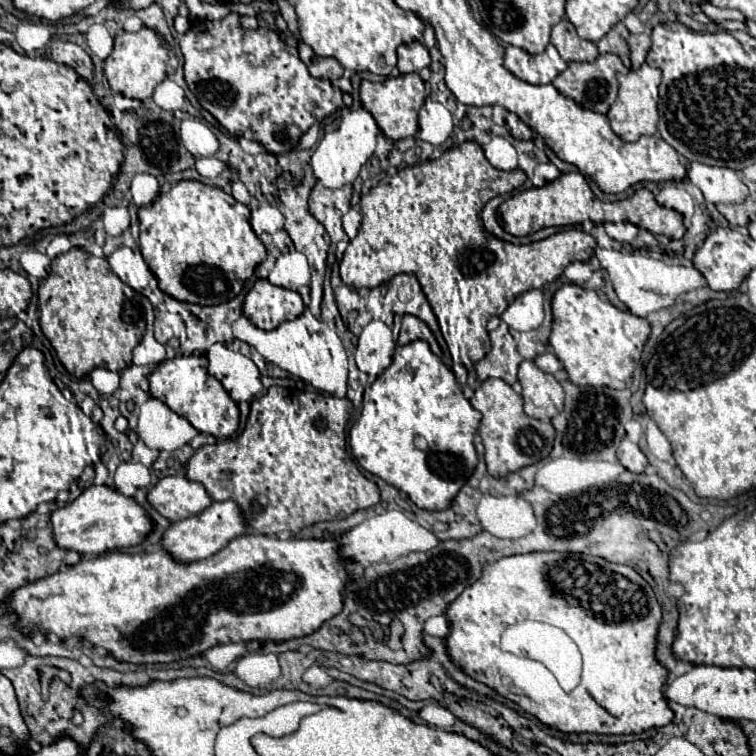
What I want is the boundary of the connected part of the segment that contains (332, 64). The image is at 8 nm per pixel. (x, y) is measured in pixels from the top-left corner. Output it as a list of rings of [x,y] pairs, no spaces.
[[[306,43],[298,45],[298,53],[300,53],[300,59],[306,63],[308,71],[312,73],[312,77],[334,81],[334,79],[338,79],[338,77],[344,75],[344,67],[336,59],[316,55]]]

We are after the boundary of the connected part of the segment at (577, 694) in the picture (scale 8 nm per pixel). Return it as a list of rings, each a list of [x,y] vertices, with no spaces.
[[[510,555],[486,565],[482,577],[474,585],[464,589],[464,593],[446,609],[446,615],[450,617],[450,635],[446,639],[446,647],[452,661],[464,667],[464,671],[474,679],[490,685],[500,695],[508,697],[528,713],[536,715],[542,724],[552,729],[566,733],[588,731],[615,735],[640,734],[652,727],[668,725],[668,721],[672,721],[674,717],[674,711],[668,707],[668,701],[662,693],[666,687],[668,671],[656,659],[656,639],[658,625],[662,621],[662,607],[652,587],[648,587],[642,575],[632,567],[610,563],[594,555]]]

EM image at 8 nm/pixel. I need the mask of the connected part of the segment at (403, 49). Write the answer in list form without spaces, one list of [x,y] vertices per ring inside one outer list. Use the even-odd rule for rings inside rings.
[[[420,41],[398,47],[400,73],[418,73],[420,69],[424,69],[428,65],[430,65],[430,53]]]

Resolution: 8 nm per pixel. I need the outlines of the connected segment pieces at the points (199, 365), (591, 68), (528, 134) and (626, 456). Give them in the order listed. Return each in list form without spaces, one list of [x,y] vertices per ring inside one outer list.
[[[204,355],[190,357],[172,357],[162,361],[148,377],[150,395],[164,401],[174,413],[186,417],[200,433],[214,435],[216,439],[230,437],[240,421],[238,405],[228,397],[226,389],[220,385],[216,377],[208,373],[208,359]]]
[[[606,53],[606,55],[600,55],[594,63],[580,63],[580,61],[568,63],[568,69],[564,73],[560,73],[560,77],[556,77],[556,81],[552,81],[552,85],[556,89],[560,89],[564,95],[578,101],[582,107],[598,111],[598,113],[606,113],[618,95],[618,77],[616,75],[626,73],[626,71],[628,71],[628,67],[622,63],[620,57]]]
[[[508,113],[508,117],[506,117],[506,125],[508,125],[510,135],[512,135],[514,139],[520,139],[520,141],[528,141],[528,139],[532,139],[532,131],[528,129],[528,125],[524,125],[514,113]]]
[[[624,439],[620,443],[618,449],[618,461],[632,473],[644,473],[644,469],[648,467],[648,459],[646,455],[640,451],[640,447],[636,443],[632,443],[630,439]]]

